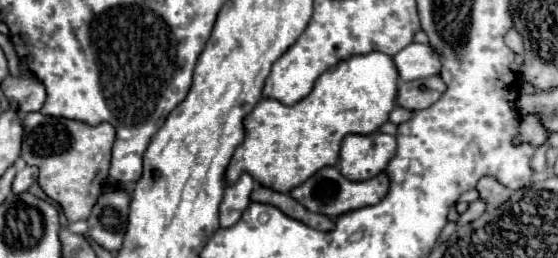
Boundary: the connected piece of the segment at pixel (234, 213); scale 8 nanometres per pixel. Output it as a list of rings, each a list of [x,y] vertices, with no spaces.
[[[241,174],[241,178],[237,180],[237,184],[225,188],[223,202],[219,206],[221,228],[227,228],[227,226],[233,226],[235,222],[239,222],[243,210],[251,202],[253,188],[255,188],[255,180],[249,174]]]

